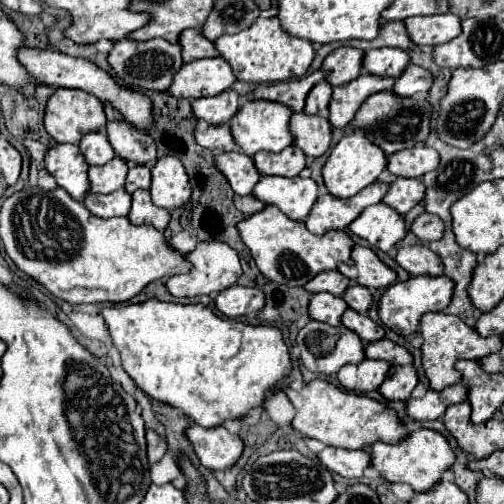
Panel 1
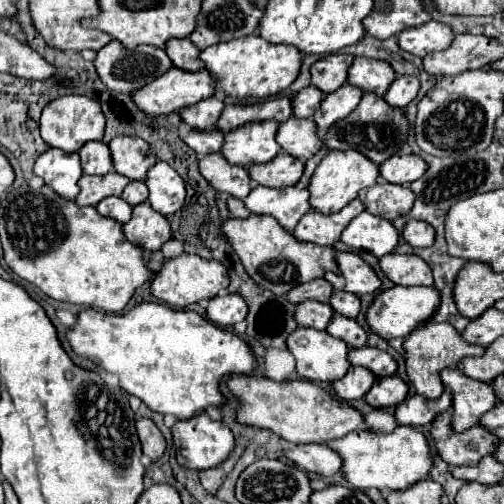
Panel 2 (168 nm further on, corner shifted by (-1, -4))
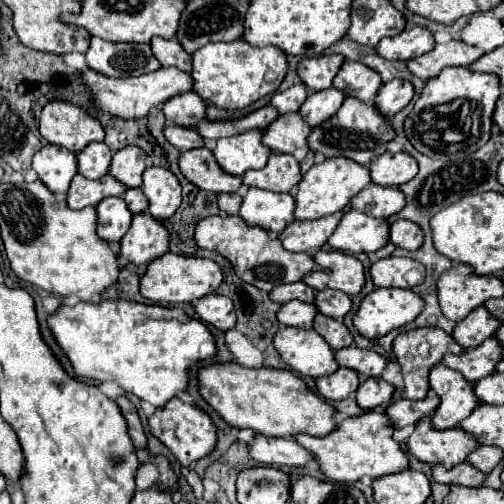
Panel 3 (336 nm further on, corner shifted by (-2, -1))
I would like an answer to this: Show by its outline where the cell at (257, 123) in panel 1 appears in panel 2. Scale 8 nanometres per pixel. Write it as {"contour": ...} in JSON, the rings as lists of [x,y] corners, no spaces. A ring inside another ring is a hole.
{"contour":[[[252,121],[232,129],[226,135],[222,155],[232,165],[250,167],[254,163],[266,163],[280,153],[276,141],[278,121]]]}

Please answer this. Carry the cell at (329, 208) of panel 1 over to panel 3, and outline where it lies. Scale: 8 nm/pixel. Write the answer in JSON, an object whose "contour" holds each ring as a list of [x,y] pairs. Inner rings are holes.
{"contour":[[[347,206],[345,210],[325,216],[325,218],[317,218],[317,220],[293,220],[281,234],[281,246],[289,252],[315,252],[319,250],[327,238],[331,236],[331,232],[335,230],[337,222],[341,220],[341,216],[351,210],[351,206]]]}

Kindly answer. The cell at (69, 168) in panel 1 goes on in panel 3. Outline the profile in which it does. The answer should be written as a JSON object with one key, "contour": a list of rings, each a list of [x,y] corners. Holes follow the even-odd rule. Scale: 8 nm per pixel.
{"contour":[[[47,144],[33,156],[33,170],[53,194],[63,196],[67,194],[71,178],[77,174],[77,158],[65,148]]]}

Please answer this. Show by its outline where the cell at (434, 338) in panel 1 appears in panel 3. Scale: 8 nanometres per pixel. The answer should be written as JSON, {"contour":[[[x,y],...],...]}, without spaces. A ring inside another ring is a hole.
{"contour":[[[415,328],[409,332],[401,332],[395,342],[393,342],[393,354],[401,366],[401,374],[405,380],[405,390],[403,390],[403,398],[407,400],[423,400],[429,392],[427,388],[427,372],[441,362],[445,352],[453,352],[459,354],[463,352],[463,348],[453,340],[453,336],[449,336],[447,332],[443,332],[441,328]]]}

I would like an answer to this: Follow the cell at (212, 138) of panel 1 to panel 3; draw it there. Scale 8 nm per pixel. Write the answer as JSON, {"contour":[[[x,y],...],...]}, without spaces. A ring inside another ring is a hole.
{"contour":[[[165,124],[163,134],[169,144],[173,144],[179,150],[191,150],[197,146],[205,146],[205,140],[193,130],[193,128],[183,128],[175,124]]]}

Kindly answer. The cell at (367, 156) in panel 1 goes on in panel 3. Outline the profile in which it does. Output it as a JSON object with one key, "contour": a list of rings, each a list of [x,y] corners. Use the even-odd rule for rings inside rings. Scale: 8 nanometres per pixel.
{"contour":[[[335,158],[335,160],[325,160],[321,164],[313,164],[309,172],[303,176],[303,180],[299,182],[299,192],[295,196],[295,218],[315,220],[315,218],[335,214],[343,210],[349,204],[349,200],[367,184],[371,184],[371,176],[367,168],[361,164],[355,164],[353,160]]]}

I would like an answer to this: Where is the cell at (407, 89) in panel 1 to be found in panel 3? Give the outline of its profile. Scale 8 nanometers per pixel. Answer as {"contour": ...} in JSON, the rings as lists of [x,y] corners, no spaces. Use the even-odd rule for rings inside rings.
{"contour":[[[391,80],[383,84],[373,100],[375,108],[385,116],[391,118],[399,110],[403,110],[413,98],[413,84],[407,80]]]}

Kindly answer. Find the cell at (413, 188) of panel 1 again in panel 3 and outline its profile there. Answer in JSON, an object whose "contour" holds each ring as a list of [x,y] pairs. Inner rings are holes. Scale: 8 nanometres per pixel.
{"contour":[[[365,186],[355,198],[351,198],[351,208],[373,218],[389,218],[403,208],[403,194],[395,186]]]}

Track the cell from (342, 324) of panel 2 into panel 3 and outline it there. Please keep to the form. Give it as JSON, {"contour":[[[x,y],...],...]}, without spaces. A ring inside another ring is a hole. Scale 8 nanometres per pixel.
{"contour":[[[323,314],[315,316],[313,330],[325,338],[325,342],[331,346],[331,350],[341,350],[341,348],[347,348],[353,344],[353,336],[345,328],[345,324],[339,320],[331,320],[329,316],[323,316]]]}

